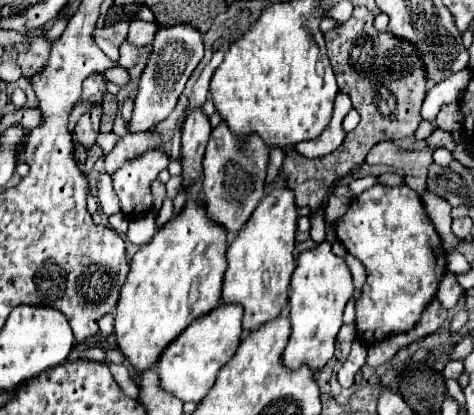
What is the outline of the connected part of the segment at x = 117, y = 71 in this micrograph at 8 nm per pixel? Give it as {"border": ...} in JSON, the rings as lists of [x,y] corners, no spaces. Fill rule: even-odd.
{"border":[[[111,67],[111,69],[103,71],[103,77],[107,77],[109,81],[119,86],[126,85],[129,82],[128,71],[121,67]]]}

